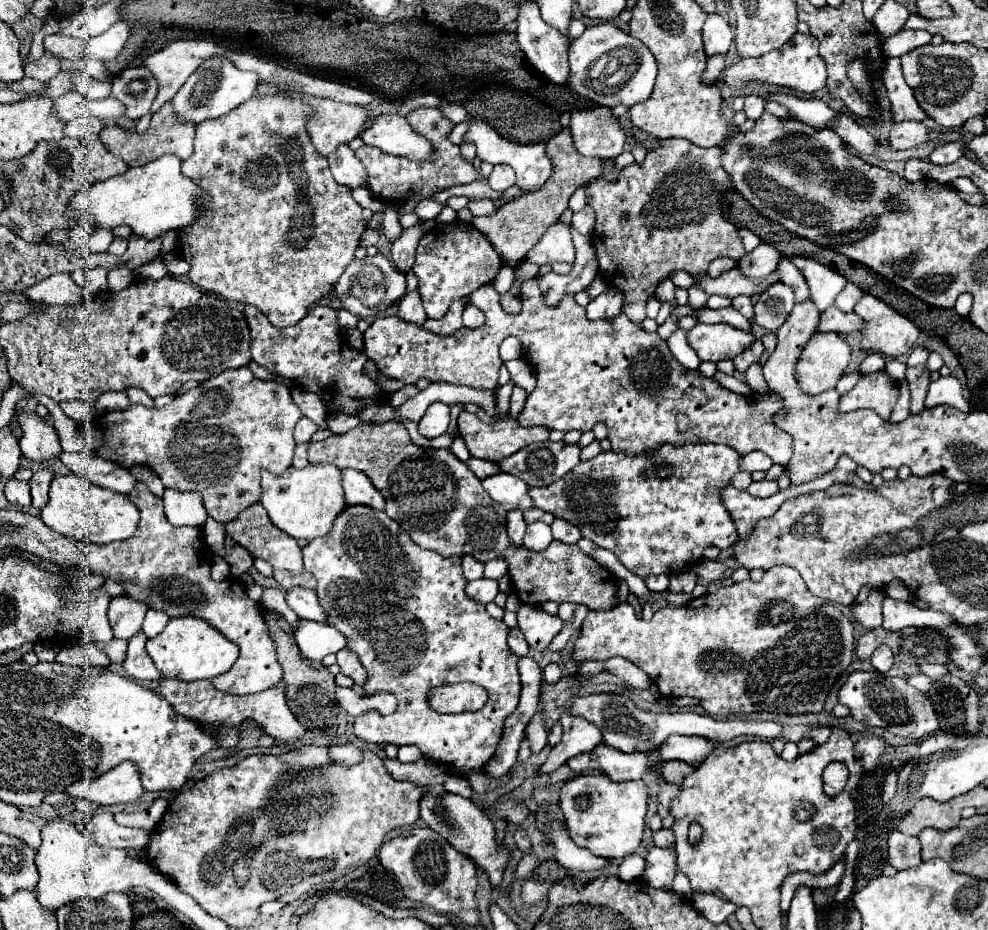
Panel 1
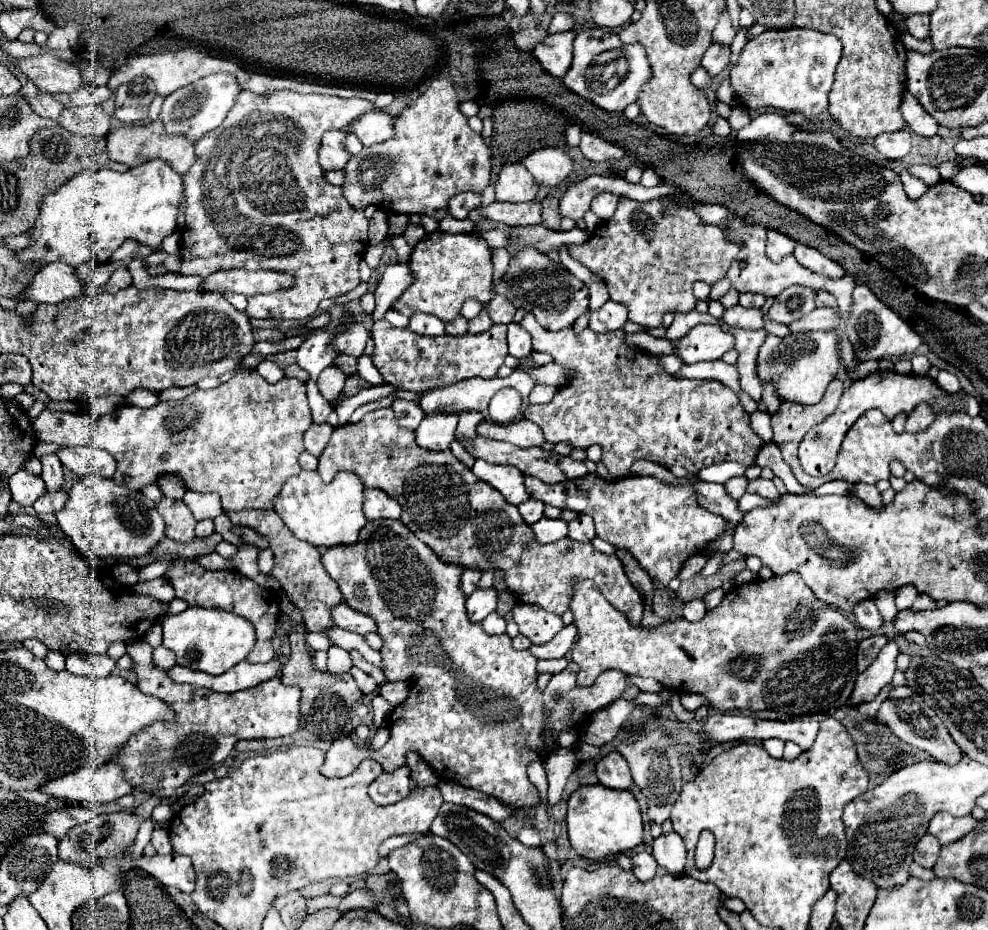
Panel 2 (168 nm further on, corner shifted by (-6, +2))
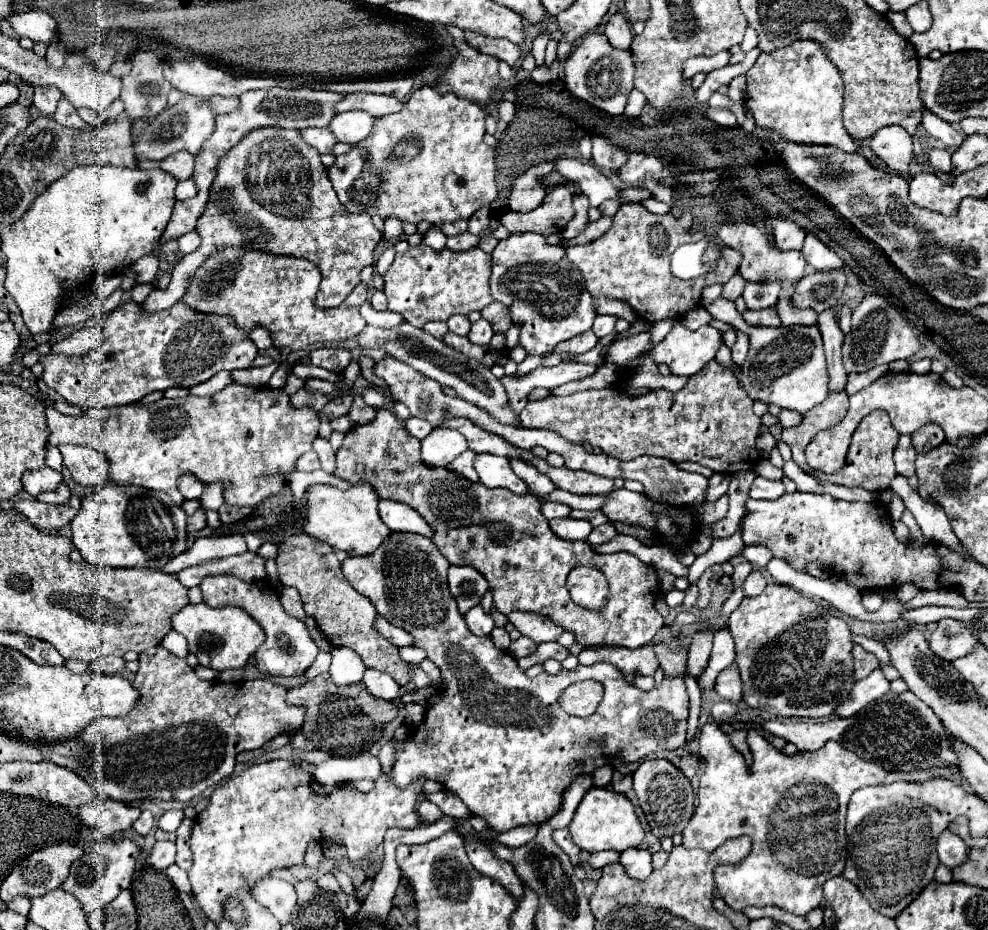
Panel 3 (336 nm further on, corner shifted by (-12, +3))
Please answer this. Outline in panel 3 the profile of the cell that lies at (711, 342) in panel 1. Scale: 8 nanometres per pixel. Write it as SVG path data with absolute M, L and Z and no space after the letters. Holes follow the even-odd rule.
M677 322L647 354L655 364L667 364L673 374L693 376L715 358L721 344L723 334L717 328L701 326L699 330L687 330Z

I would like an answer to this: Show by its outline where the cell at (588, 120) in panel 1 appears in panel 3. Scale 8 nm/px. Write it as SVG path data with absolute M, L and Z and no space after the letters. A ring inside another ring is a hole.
M593 136L593 162L597 166L617 170L627 162L627 158L629 156L623 148L609 144L609 140L605 140L603 136Z

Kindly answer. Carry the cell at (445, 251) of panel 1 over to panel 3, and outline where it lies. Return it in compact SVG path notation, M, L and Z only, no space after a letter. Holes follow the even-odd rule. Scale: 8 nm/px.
M413 246L405 254L397 254L395 262L383 276L385 280L385 296L389 300L389 310L399 312L405 322L413 326L423 326L431 320L447 320L453 314L469 314L473 310L483 310L487 304L493 302L491 290L489 290L489 278L491 278L491 254L485 254L481 248L471 248L463 252L455 252L449 248L433 250L429 246Z

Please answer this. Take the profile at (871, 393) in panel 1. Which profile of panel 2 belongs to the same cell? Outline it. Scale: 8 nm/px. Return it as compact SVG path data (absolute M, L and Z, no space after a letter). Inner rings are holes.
M875 371L869 377L851 383L843 391L837 411L831 417L827 417L821 425L815 425L811 431L807 431L807 435L799 443L799 463L801 463L803 471L807 475L813 475L813 477L827 475L835 465L835 459L837 459L837 453L839 453L841 443L845 439L845 433L851 429L851 425L865 411L879 409L879 411L883 411L883 415L889 421L893 421L893 417L897 417L899 413L909 415L921 403L930 405L934 413L965 411L965 395L963 393L947 393L939 387L936 381L925 377L925 375L915 375L915 373L901 375L901 373L895 373L895 371Z

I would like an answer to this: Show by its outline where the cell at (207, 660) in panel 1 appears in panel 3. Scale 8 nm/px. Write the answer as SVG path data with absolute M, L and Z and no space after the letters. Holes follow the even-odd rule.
M187 604L173 618L173 630L185 636L189 654L197 656L201 666L213 668L217 672L227 668L243 668L255 650L265 642L265 632L261 626L241 608L211 608L207 604Z

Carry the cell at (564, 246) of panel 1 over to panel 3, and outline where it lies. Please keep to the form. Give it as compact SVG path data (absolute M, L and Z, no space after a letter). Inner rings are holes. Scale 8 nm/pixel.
M625 202L625 204L621 204L617 214L613 216L611 228L601 238L593 240L591 244L585 244L585 246L567 248L567 258L581 270L581 274L587 282L587 290L591 290L593 296L607 296L607 298L623 300L633 308L633 312L639 318L643 318L647 322L659 322L663 318L681 318L685 312L693 310L701 304L701 290L705 286L725 284L733 274L737 274L739 264L741 264L741 254L735 248L723 246L717 266L715 266L715 270L711 270L711 274L705 274L701 278L691 278L691 280L681 280L681 278L673 276L669 270L669 258L675 252L675 248L679 248L685 242L697 242L701 238L707 238L707 234L691 232L691 216L689 214L683 214L679 218L675 218L671 212L651 214L649 210L645 210L637 202Z

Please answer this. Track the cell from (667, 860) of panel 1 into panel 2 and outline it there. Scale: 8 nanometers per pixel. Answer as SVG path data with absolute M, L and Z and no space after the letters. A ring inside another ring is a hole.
M645 851L635 853L631 855L631 861L633 861L633 875L641 881L649 881L657 871L657 863L651 853L645 853Z

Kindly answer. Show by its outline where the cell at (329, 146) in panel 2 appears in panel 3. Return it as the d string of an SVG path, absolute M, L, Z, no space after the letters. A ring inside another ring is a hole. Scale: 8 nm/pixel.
M307 128L301 130L301 134L303 140L307 140L307 144L319 150L319 154L331 154L333 146L337 144L337 138L331 134L329 128Z

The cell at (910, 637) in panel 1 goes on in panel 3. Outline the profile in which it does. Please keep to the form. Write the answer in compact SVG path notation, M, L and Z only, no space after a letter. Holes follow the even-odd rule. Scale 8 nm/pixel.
M855 644L853 648L853 658L855 658L855 678L861 680L865 676L869 676L877 666L879 666L879 660L875 654L867 652L863 646Z

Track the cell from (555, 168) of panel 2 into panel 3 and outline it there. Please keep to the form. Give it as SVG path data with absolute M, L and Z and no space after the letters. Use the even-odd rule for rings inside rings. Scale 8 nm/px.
M559 158L553 162L553 170L559 172L567 182L575 184L591 202L591 206L603 204L607 198L617 198L619 188L609 182L595 166L581 162L579 158Z

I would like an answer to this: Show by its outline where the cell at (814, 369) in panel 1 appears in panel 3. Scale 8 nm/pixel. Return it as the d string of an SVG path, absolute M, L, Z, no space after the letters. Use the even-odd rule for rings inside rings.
M719 298L707 306L713 318L729 322L735 328L749 334L749 356L741 366L743 370L743 390L753 398L765 404L777 404L781 408L797 410L799 414L809 412L821 404L829 394L829 372L825 364L823 340L817 326L779 326L779 328L755 328L743 324L741 314L735 308L735 302Z

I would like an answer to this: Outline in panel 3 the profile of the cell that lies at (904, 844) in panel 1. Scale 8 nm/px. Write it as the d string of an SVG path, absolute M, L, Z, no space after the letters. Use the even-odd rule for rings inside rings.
M943 832L937 840L935 850L939 856L939 864L943 864L947 868L955 868L967 858L969 846L963 844L963 840L959 836L955 836L951 832Z

